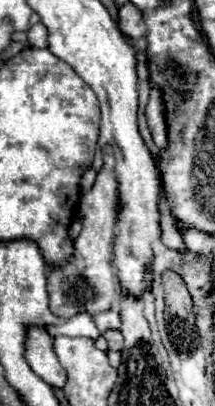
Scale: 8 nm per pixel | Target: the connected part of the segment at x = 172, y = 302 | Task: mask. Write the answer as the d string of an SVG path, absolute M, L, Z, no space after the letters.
M165 270L163 272L163 290L165 290L167 314L173 314L177 318L187 318L189 306L193 306L193 302L191 302L191 294L183 278L173 270Z

